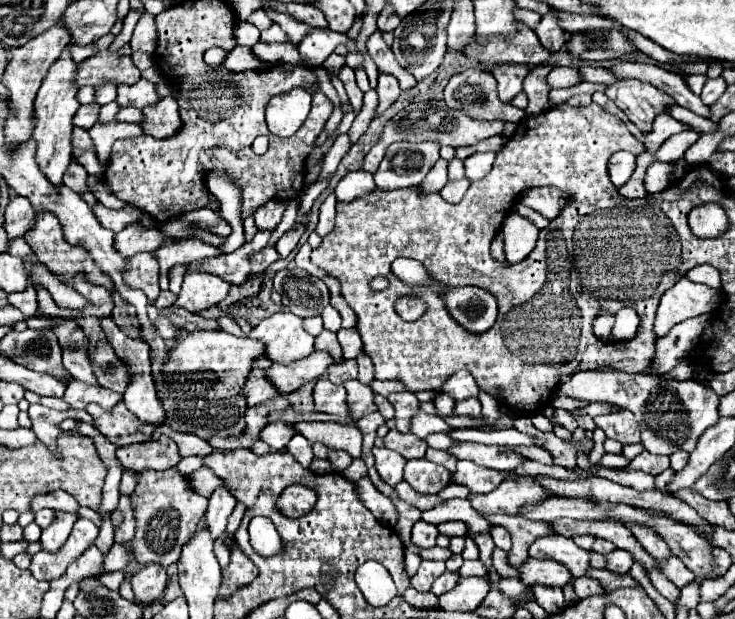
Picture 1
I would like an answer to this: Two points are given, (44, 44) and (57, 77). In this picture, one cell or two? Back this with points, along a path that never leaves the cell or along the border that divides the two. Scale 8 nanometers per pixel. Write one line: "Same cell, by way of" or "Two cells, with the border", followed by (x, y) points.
Two cells, with the border (32, 137), (35, 124), (34, 102), (37, 91), (40, 89), (45, 75), (48, 75), (50, 66), (61, 56), (62, 50), (72, 42)

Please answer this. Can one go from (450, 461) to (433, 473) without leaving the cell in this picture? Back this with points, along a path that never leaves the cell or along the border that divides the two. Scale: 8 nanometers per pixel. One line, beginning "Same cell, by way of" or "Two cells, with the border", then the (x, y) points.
Two cells, with the border (425, 457), (428, 460), (434, 462), (434, 464), (445, 466), (451, 473)

